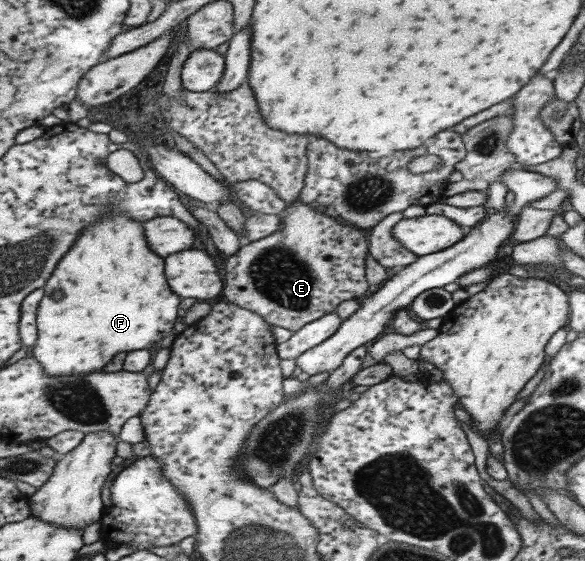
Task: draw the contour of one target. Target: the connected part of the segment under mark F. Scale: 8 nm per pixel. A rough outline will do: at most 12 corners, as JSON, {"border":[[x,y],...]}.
{"border":[[115,210],[58,262],[32,355],[93,374],[181,319],[145,224]]}

